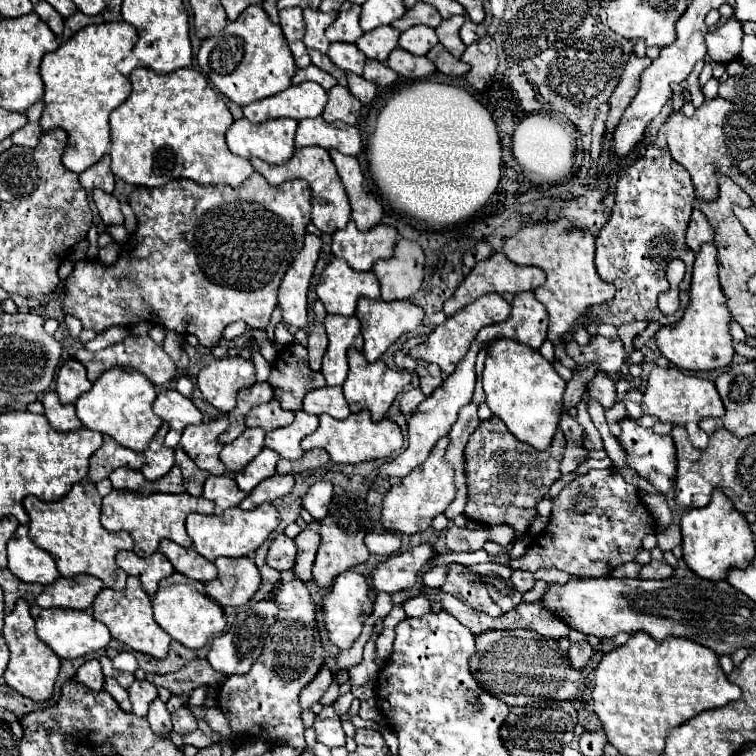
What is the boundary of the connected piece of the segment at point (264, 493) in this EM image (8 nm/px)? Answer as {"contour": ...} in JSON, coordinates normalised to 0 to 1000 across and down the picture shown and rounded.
{"contour":[[[364,627],[353,635],[348,635],[343,643],[337,643],[327,659],[319,664],[321,675],[335,675],[348,664],[361,664],[366,659],[374,659],[377,653],[382,653],[388,646],[388,627]]]}

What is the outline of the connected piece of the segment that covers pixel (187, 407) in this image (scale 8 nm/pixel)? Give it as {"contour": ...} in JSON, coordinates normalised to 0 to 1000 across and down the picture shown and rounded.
{"contour":[[[216,516],[208,521],[208,529],[202,532],[202,545],[224,558],[226,569],[218,577],[218,590],[231,593],[237,587],[237,579],[250,561],[263,561],[269,558],[266,542],[242,521],[234,516]]]}

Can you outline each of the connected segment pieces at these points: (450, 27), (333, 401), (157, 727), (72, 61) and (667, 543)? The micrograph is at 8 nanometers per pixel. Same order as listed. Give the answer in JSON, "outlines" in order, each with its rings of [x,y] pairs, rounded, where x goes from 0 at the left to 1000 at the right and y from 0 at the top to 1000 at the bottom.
{"outlines":[[[[597,21],[597,26],[586,26],[575,42],[581,48],[581,56],[602,74],[602,77],[610,77],[612,66],[615,66],[615,58],[610,56],[607,50],[607,37],[612,34],[615,29],[615,21]]],[[[427,511],[427,513],[406,519],[406,524],[401,526],[401,542],[406,548],[417,548],[417,550],[435,548],[443,556],[454,556],[464,548],[451,511],[443,511],[443,513]]],[[[205,926],[200,931],[194,952],[197,952],[200,966],[202,966],[205,974],[226,976],[226,944],[221,942],[221,937],[218,937],[218,931],[213,926]]],[[[168,29],[120,32],[104,40],[97,50],[83,56],[75,66],[62,69],[54,82],[54,103],[60,108],[54,169],[83,169],[89,175],[89,193],[83,201],[83,220],[107,230],[144,201],[144,151],[160,140],[173,108],[155,90],[165,74],[173,71],[181,56],[181,40]]],[[[885,693],[882,698],[869,704],[869,722],[877,730],[888,728],[890,722],[898,722],[898,720],[901,720],[901,698],[898,698],[898,693]]]]}

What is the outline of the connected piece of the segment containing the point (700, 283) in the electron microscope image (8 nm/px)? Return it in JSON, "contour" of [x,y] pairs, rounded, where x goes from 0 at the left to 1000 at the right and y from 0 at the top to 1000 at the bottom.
{"contour":[[[930,323],[927,331],[919,336],[917,349],[917,370],[911,384],[911,405],[906,407],[903,421],[890,431],[874,431],[866,442],[869,460],[874,468],[890,479],[896,487],[914,489],[914,492],[933,492],[946,487],[959,487],[967,481],[970,474],[970,447],[964,442],[967,415],[962,410],[956,384],[951,378],[948,349],[946,349],[946,325]]]}

